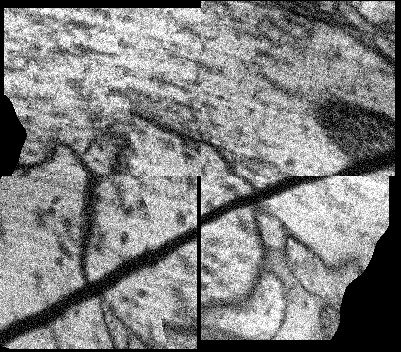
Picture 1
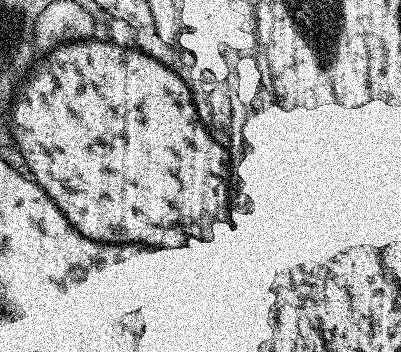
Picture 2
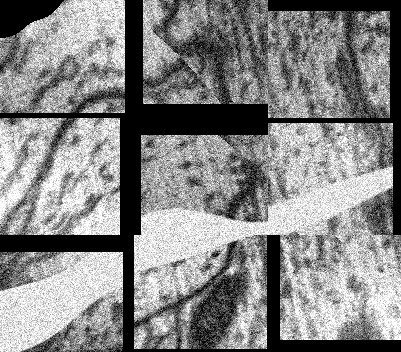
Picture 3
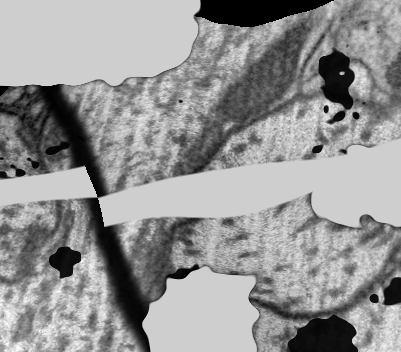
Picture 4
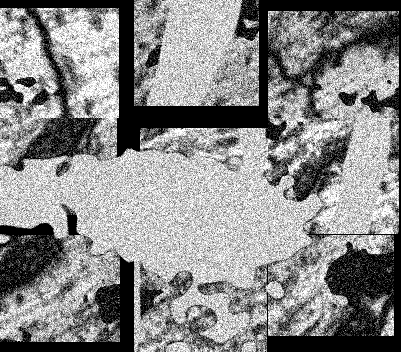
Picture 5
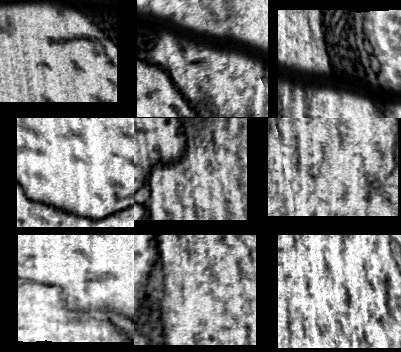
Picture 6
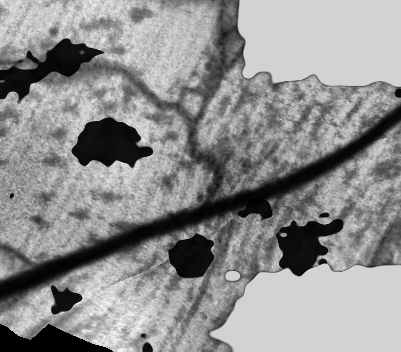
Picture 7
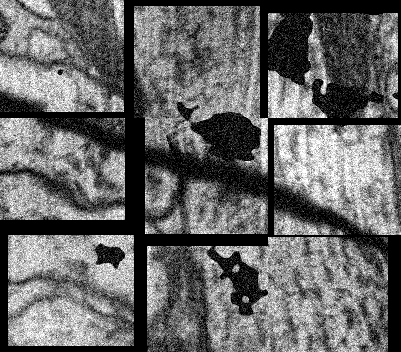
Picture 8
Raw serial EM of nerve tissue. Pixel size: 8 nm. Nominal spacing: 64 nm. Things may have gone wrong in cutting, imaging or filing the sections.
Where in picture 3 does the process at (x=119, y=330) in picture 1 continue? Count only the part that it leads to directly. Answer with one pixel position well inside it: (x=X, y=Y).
(x=12, y=227)

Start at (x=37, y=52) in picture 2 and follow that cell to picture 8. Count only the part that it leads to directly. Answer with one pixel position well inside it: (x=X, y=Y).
(x=46, y=49)

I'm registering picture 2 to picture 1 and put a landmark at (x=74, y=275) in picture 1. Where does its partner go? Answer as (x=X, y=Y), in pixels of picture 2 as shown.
(x=84, y=250)

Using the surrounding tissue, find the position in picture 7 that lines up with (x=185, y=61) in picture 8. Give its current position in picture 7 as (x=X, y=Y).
(x=142, y=289)

